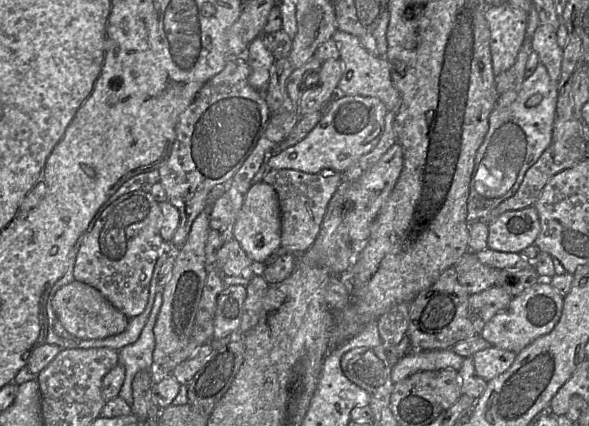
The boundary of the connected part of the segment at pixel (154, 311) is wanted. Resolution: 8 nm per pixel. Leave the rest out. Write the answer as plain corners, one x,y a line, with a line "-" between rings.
157,291
155,300
139,338
119,350
119,362
125,370
125,379
119,392
119,397
124,399
132,408
133,390
132,382
137,372
149,371
153,365
153,350
155,347
154,326
162,305
162,291

